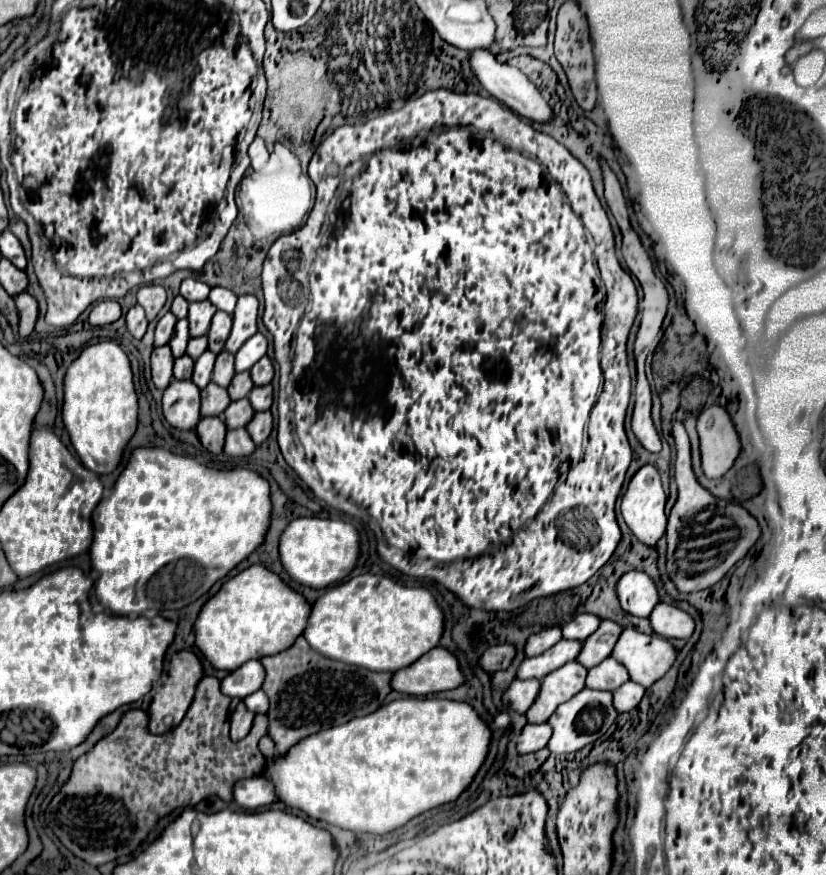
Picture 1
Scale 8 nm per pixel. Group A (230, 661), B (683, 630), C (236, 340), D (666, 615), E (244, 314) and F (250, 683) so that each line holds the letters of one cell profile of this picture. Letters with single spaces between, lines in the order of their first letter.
A
B D
C E
F

